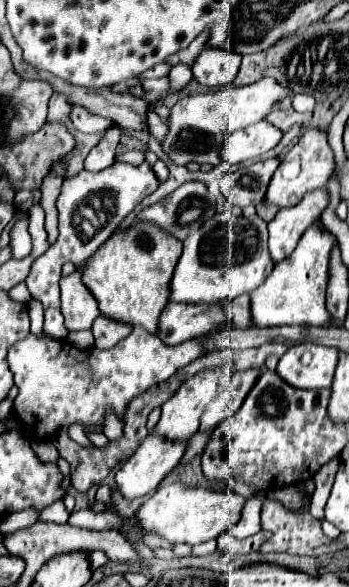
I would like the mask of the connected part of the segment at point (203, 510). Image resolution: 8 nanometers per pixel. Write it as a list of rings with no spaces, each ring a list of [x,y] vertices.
[[[171,483],[159,487],[133,515],[137,525],[145,533],[159,535],[171,543],[189,543],[197,545],[209,539],[219,537],[225,529],[229,529],[233,523],[241,517],[241,507],[245,499],[237,493],[221,493],[221,491],[209,491],[209,489],[191,489],[183,483]]]

